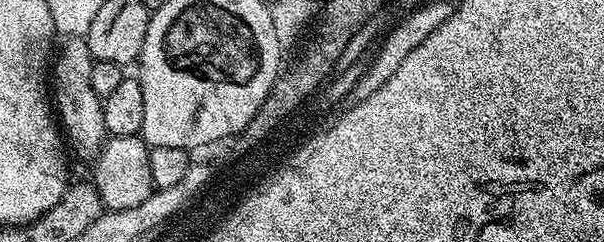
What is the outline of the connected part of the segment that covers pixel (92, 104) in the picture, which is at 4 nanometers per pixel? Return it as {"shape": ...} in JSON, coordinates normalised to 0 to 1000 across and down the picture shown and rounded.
{"shape":[[[118,157],[118,161],[113,161],[109,178],[111,186],[108,186],[106,198],[99,207],[98,236],[94,236],[96,231],[96,215],[94,215],[94,227],[89,236],[89,248],[88,248],[88,298],[91,281],[91,380],[88,364],[88,446],[89,446],[89,459],[94,467],[94,496],[96,496],[96,508],[101,517],[103,558],[108,566],[108,579],[109,579],[108,558],[111,558],[111,579],[114,591],[118,591],[119,620],[124,624],[126,636],[131,640],[134,657],[146,661],[146,669],[151,669],[151,665],[156,665],[159,649],[162,649],[164,628],[171,616],[171,599],[180,562],[180,550],[177,541],[177,521],[174,512],[174,471],[171,467],[171,413],[151,364],[151,273],[154,252],[151,240],[151,215],[144,198],[142,161]]]}

